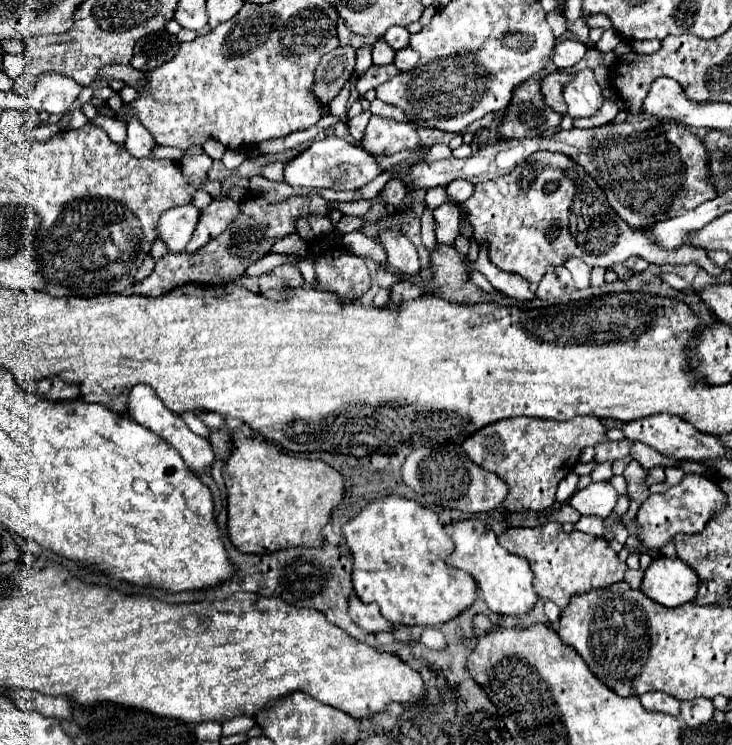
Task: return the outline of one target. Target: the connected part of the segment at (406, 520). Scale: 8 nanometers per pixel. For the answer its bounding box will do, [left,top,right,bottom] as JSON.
[344,496,478,626]

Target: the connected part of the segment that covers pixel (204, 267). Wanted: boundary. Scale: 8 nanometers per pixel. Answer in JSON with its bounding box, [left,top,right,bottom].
[132,192,332,296]

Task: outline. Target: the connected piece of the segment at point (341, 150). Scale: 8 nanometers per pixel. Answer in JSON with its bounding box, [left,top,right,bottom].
[284,136,382,190]

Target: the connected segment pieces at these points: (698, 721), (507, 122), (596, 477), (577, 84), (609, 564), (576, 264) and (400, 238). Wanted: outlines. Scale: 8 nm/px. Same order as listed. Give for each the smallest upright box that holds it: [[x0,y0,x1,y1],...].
[[680,698,714,728],[498,80,562,140],[590,462,614,482],[564,68,604,118],[498,522,628,610],[564,258,590,288],[380,230,420,276]]

